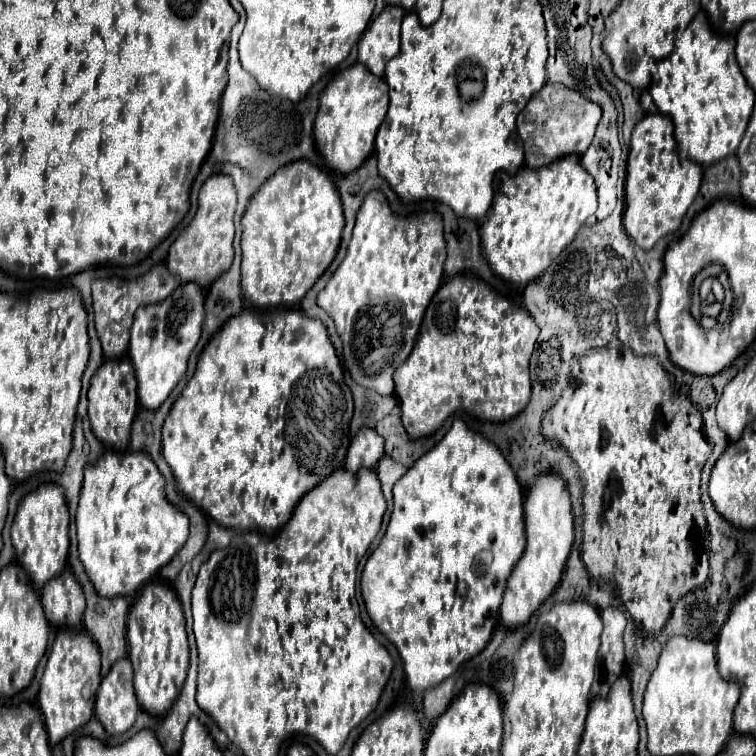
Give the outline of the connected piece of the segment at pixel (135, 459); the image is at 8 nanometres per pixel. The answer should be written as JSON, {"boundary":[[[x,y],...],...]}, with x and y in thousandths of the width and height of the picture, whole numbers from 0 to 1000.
{"boundary":[[[140,597],[130,612],[111,623],[111,644],[101,681],[103,729],[106,742],[135,790],[177,790],[183,776],[190,776],[228,737],[241,726],[249,713],[249,684],[217,660],[217,631],[206,612],[188,597]]]}

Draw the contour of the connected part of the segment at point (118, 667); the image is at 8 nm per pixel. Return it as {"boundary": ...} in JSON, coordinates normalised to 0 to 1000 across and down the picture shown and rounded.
{"boundary":[[[159,872],[130,909],[127,948],[135,954],[143,972],[159,972],[177,959],[183,940],[185,935],[175,909],[175,877]]]}

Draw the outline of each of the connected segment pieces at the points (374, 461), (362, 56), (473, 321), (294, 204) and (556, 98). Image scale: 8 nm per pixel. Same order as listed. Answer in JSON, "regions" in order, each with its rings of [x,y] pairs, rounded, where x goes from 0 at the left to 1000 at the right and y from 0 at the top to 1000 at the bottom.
{"regions":[[[[476,567],[466,581],[458,602],[458,620],[471,626],[474,620],[497,620],[508,604],[508,581],[495,567]]],[[[508,9],[508,15],[487,33],[474,57],[474,81],[505,102],[511,83],[529,67],[529,30],[534,22],[532,9]]],[[[603,364],[593,369],[582,385],[571,393],[563,409],[556,443],[542,472],[524,488],[524,525],[529,530],[532,562],[545,581],[574,573],[587,554],[601,544],[622,544],[640,557],[675,557],[701,530],[701,491],[698,478],[704,472],[712,430],[688,403],[675,401],[669,393],[651,385],[638,369],[622,364]]],[[[389,213],[354,234],[354,239],[331,263],[320,287],[320,300],[320,390],[339,406],[397,403],[405,385],[421,372],[421,366],[444,340],[455,303],[450,255],[439,234],[426,224],[410,213]]],[[[722,110],[714,123],[704,126],[683,160],[683,173],[696,200],[696,221],[714,224],[746,205],[770,205],[786,184],[794,155],[796,144],[786,134],[772,131],[765,120],[757,120],[754,115]]]]}

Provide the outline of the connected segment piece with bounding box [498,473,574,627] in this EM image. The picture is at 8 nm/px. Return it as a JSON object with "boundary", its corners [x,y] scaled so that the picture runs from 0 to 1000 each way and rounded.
{"boundary":[[[722,626],[714,628],[714,634],[709,634],[693,663],[693,684],[696,684],[696,710],[698,710],[696,729],[669,769],[667,792],[659,806],[661,821],[669,829],[696,827],[704,811],[730,787],[730,782],[743,766],[743,755],[759,716],[759,681],[757,681],[749,639],[741,628]]]}

